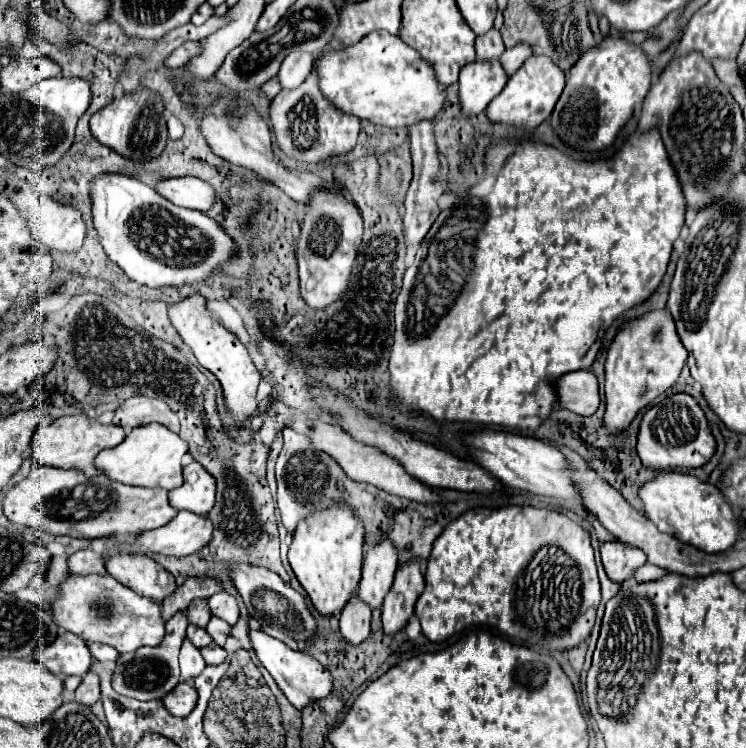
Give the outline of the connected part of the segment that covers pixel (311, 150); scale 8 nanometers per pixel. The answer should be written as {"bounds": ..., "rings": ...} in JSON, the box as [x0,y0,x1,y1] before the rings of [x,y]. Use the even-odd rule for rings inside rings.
{"bounds":[270,70,360,162],"rings":[[[316,70],[294,90],[282,90],[270,108],[270,118],[274,126],[274,136],[278,146],[296,160],[302,162],[318,162],[330,156],[346,154],[356,146],[356,138],[360,132],[360,120],[352,114],[336,108],[328,98],[322,96],[318,88]]]}

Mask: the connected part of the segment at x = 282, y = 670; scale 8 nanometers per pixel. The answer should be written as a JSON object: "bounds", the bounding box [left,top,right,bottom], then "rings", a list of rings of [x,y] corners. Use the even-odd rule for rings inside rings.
{"bounds":[250,630,332,710],"rings":[[[252,630],[250,640],[252,640],[252,646],[254,646],[262,666],[272,674],[272,678],[276,680],[276,684],[280,686],[284,696],[298,710],[302,710],[304,706],[308,706],[308,704],[316,702],[318,698],[324,698],[332,692],[332,674],[316,658],[312,658],[310,654],[300,652],[300,650],[292,650],[284,642],[276,640],[276,638],[272,638],[264,632],[254,632]]]}

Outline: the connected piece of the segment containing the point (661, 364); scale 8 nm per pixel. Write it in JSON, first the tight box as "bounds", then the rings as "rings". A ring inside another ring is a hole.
{"bounds":[606,310,688,432],"rings":[[[664,310],[646,312],[620,326],[606,356],[606,426],[610,432],[626,428],[634,416],[654,398],[662,396],[680,376],[688,352],[680,342],[672,314]]]}

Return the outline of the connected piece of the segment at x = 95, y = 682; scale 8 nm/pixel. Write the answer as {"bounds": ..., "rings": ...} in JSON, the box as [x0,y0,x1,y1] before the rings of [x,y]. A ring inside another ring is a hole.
{"bounds":[74,672,100,706],"rings":[[[88,672],[80,682],[80,686],[74,690],[74,700],[84,706],[92,706],[98,702],[98,698],[100,698],[100,680],[96,674]]]}

